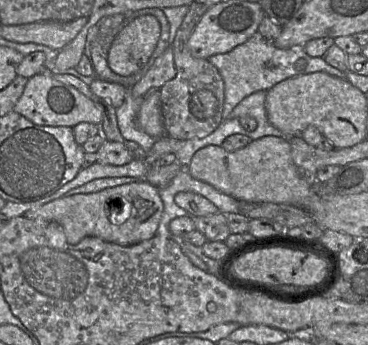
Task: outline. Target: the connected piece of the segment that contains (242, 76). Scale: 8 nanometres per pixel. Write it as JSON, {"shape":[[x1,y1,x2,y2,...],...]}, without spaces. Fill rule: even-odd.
{"shape":[[258,32,249,38,245,43,240,44,233,48,231,51,224,54,215,54,208,58,211,64,213,64,219,71,223,82,224,82,224,106,223,106,223,119,229,117,233,109,247,96,254,92,265,90,270,90,274,85,279,82,289,79,290,76,300,73,299,75,304,75,304,72,295,72,293,65,303,58,307,62,307,52,303,48,289,48,281,49,276,47,271,41,263,38]]}

